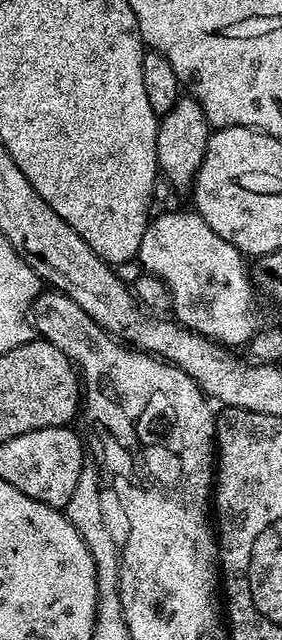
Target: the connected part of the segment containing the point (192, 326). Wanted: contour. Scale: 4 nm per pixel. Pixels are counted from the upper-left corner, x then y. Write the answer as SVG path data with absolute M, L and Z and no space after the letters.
M192 209L189 210L173 210L158 218L156 215L143 232L136 261L141 262L140 269L144 273L153 274L167 284L173 301L172 317L188 330L230 348L238 348L244 342L245 345L252 343L259 325L257 326L258 295L255 293L250 263L245 263L248 262L246 255L241 254L239 248L227 244L227 240L223 240L216 232L211 232L207 220L203 220Z

